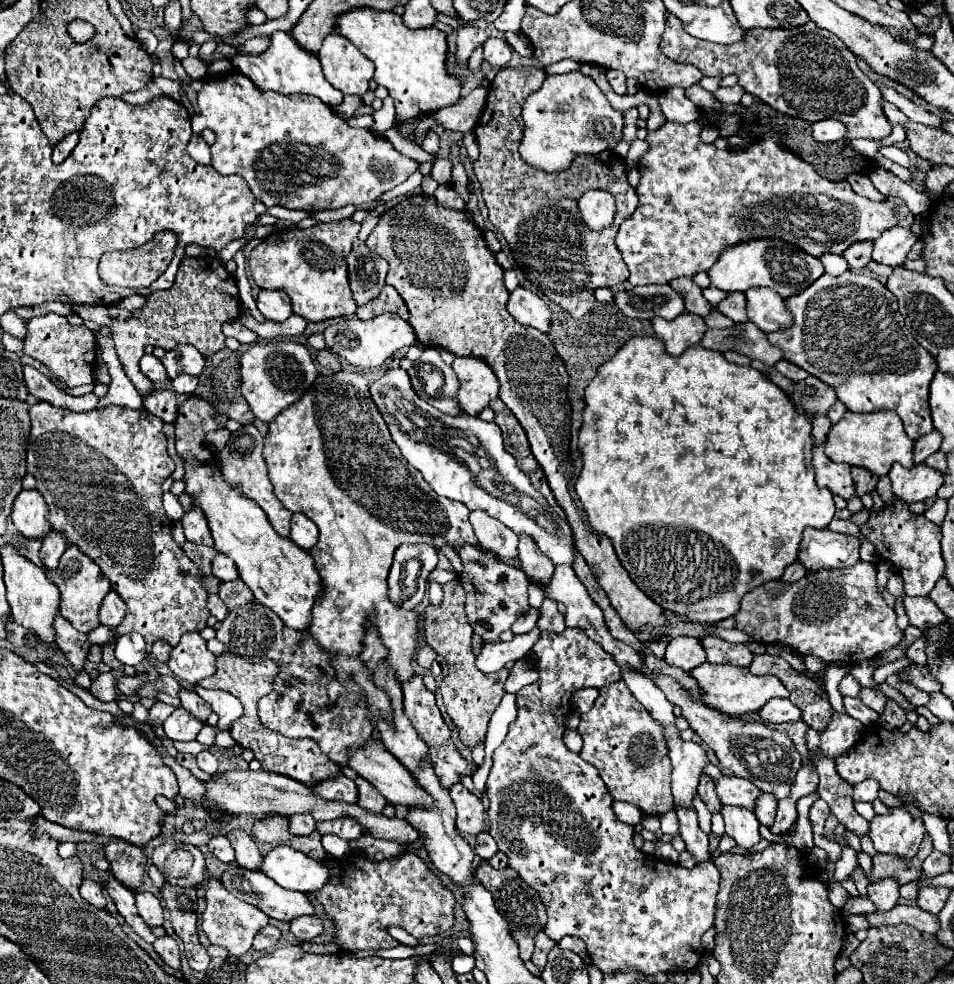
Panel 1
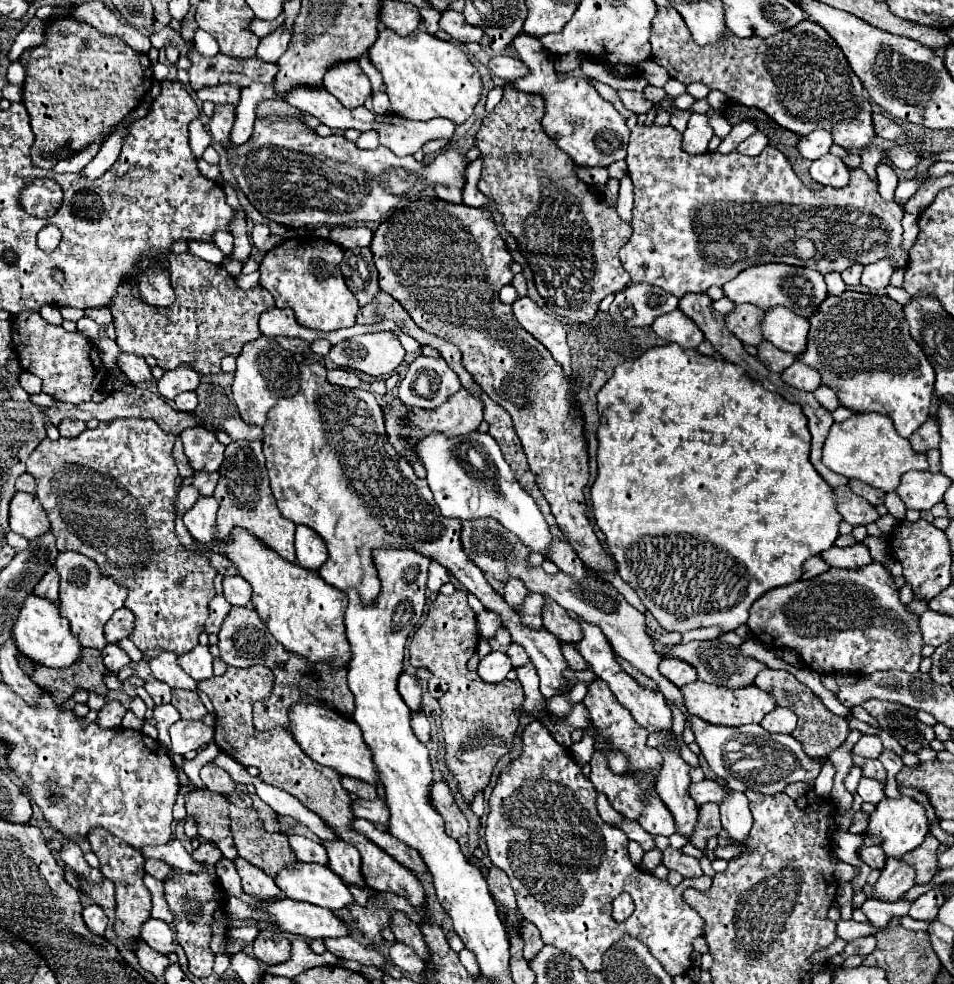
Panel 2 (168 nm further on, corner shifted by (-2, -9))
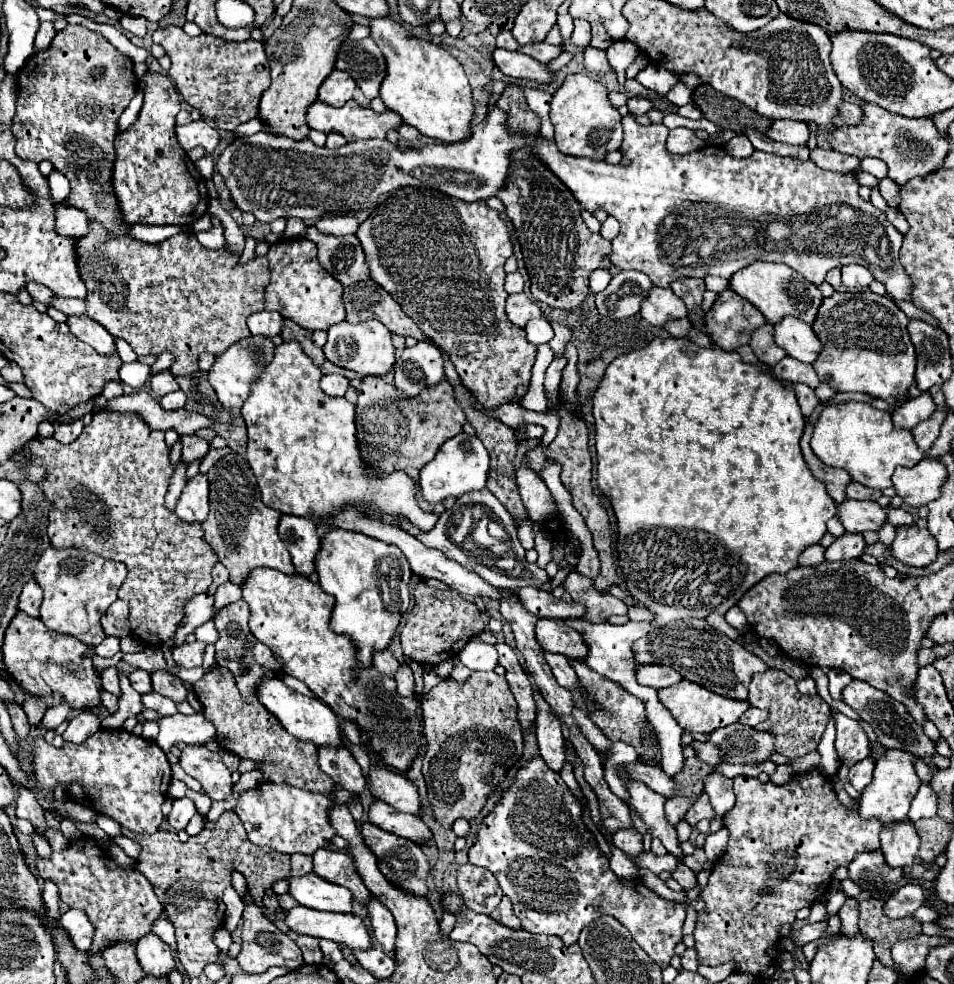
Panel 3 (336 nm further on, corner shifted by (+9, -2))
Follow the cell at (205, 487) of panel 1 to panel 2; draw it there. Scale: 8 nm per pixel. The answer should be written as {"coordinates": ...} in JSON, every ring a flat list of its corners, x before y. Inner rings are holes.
{"coordinates":[[233,530,231,542,221,548,229,560,237,566,239,574,253,586,251,604,259,612,273,638,291,650,293,654,307,658,307,662,327,662,333,668,347,668,349,664,349,642,345,638,345,608,347,596,329,586,317,572,305,570,299,564,277,558,277,552,269,550,245,530]]}

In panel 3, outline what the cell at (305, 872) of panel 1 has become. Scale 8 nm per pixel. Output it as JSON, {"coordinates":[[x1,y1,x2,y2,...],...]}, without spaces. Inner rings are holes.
{"coordinates":[[314,871,308,875,300,875,290,879,288,893,304,907,318,909,318,911,338,911,350,913,352,911,352,895,346,887,330,883,316,875]]}

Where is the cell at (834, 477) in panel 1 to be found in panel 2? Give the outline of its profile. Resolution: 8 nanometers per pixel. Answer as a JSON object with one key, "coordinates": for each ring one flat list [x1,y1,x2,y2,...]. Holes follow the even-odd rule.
{"coordinates":[[841,486,835,490,835,502,837,502,839,514,851,526,867,526,879,520,877,510,869,502,865,502,865,498,853,494,849,486]]}

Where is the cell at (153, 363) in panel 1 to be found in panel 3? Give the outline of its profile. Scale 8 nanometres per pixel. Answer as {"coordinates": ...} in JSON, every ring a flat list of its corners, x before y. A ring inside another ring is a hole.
{"coordinates":[[68,317,70,331,84,343,88,343,92,349,96,349,100,355,112,355,116,353,114,337,94,319,90,317]]}

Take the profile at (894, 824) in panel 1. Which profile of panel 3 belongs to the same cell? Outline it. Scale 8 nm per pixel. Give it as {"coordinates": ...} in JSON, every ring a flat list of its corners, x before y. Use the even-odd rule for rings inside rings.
{"coordinates":[[888,749,878,761,876,761,876,769,874,769,874,779,872,783,864,789,864,793,860,795,860,817,862,819,878,819,886,829,892,829,892,825,902,823,908,819,908,811,910,811,910,803,914,799,914,795,918,793,920,787,920,779,914,771,914,755,898,751,898,749]]}

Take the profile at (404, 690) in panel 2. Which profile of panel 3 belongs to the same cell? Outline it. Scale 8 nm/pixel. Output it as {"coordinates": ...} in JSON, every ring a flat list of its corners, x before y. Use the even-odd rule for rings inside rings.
{"coordinates":[[386,649,386,651,378,653,378,655,374,655,374,667,376,667,380,673,384,673,384,675,394,677,394,675,398,673,398,669,400,669,400,663,398,663,398,659]]}

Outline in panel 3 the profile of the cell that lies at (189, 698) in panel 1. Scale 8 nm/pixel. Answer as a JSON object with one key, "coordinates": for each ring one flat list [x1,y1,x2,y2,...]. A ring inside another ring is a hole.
{"coordinates":[[166,671,152,673,152,687,156,693,172,699,174,703,186,701,186,687,176,675,170,675]]}

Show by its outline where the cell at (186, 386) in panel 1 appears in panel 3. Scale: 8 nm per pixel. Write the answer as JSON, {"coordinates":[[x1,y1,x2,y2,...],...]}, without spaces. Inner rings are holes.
{"coordinates":[[180,389,168,393,168,395,164,395,164,397,160,399,160,405,162,405,164,409,168,409,168,411,182,409,184,403,186,403,186,395,184,395,184,391,180,391]]}

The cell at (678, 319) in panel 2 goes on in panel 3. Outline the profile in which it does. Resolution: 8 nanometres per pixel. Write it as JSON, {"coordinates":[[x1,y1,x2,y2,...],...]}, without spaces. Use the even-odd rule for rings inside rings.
{"coordinates":[[654,287,654,291,650,291,646,301,642,303,640,315,646,323,650,323,654,327,664,327,672,319,686,317,688,309,682,303,682,299,674,295,672,289]]}

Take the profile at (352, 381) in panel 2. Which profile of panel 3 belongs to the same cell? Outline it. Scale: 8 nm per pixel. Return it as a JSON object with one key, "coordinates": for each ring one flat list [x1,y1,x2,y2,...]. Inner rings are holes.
{"coordinates":[[338,373,322,375,320,387,322,387,322,391,326,391,326,395,342,397,346,393,346,389,348,389,348,379,344,375,338,375]]}

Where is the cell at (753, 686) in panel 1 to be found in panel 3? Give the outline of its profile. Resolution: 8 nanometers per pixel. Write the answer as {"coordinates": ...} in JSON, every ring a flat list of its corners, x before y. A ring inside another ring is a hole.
{"coordinates":[[682,679,680,683,676,683,672,687,660,689,658,699,666,705,666,709,670,709,670,713,674,715,674,719,678,721,678,725,682,729,692,729,696,733,710,733,718,727,736,723,740,719,740,715,750,707,748,701,738,701,738,699,730,699,730,697,724,697,718,693,712,693,706,687,698,687,696,683,690,683,686,679]]}

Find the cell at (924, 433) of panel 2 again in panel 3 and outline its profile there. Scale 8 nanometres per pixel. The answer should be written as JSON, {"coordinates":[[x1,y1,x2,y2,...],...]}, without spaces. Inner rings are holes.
{"coordinates":[[924,393,920,397,916,397,916,399,908,399,898,411,894,411,894,415,892,415,894,427,912,431,918,423,930,419,934,409,936,409,936,405,934,405,930,393]]}

